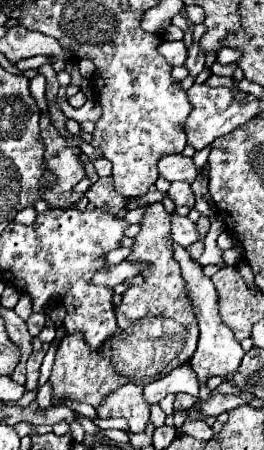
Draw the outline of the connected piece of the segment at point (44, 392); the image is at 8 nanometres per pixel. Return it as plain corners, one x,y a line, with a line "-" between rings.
45,382
45,384
39,388
39,392
37,392
37,404
39,404
39,408
41,408
41,410
49,408
49,406
51,406
51,398
53,398
53,388
51,388
49,382

